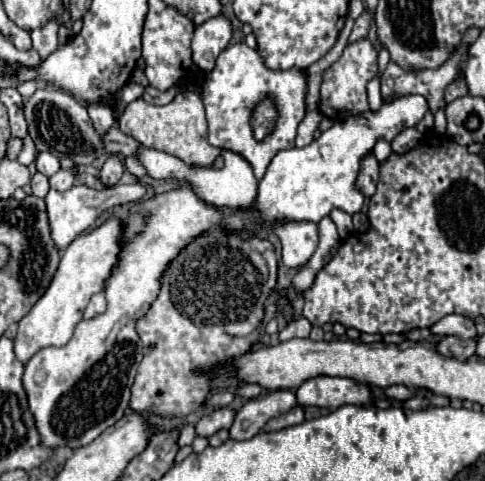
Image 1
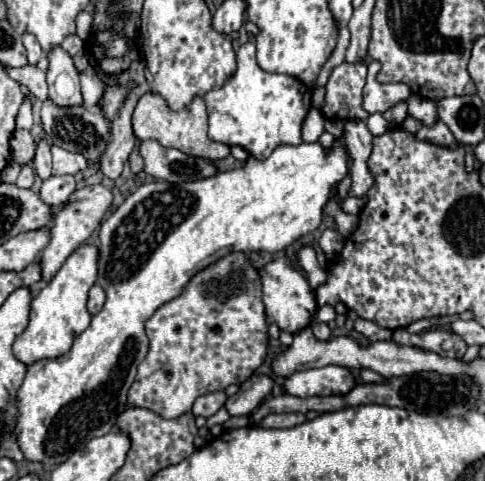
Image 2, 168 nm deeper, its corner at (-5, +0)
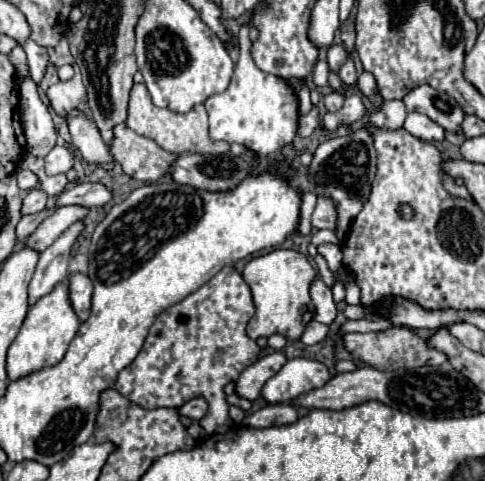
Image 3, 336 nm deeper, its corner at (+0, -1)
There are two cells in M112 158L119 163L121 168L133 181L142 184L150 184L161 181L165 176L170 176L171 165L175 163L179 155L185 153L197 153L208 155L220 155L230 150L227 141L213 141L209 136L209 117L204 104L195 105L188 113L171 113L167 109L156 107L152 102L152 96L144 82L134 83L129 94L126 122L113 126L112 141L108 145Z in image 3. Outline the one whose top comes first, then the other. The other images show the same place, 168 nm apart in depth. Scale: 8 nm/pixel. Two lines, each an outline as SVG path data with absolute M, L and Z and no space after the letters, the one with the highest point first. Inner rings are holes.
M144 82L134 83L131 87L125 125L138 135L152 139L165 151L178 155L185 153L220 155L230 150L230 144L227 141L213 141L210 139L209 117L204 104L195 105L188 113L171 113L167 109L154 105L152 96L150 96Z
M125 122L113 126L112 141L108 145L112 158L133 181L150 184L170 176L177 153L165 151L158 143L138 135Z

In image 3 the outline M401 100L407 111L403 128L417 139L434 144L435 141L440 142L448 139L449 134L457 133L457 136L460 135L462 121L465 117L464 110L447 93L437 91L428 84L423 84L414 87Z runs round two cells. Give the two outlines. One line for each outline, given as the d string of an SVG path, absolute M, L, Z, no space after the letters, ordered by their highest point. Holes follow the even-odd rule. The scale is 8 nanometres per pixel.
M428 84L418 85L401 99L407 113L423 113L440 125L448 134L460 135L464 110L458 102L443 91L437 91Z
M407 113L403 128L417 139L432 144L435 141L444 141L449 137L449 134L440 125L434 123L432 119L426 117L423 113Z

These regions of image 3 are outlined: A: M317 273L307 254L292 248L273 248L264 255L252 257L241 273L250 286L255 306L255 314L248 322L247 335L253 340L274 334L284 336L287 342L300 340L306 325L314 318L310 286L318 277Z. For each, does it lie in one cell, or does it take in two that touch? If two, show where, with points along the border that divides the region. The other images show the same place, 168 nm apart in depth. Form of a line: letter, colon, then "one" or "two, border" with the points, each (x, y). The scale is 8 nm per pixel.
A: one

